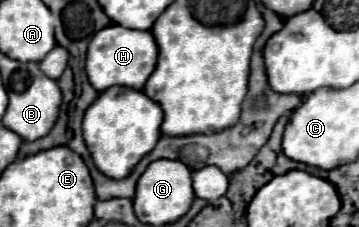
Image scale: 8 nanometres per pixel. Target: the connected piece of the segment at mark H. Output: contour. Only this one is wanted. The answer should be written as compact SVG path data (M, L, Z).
M107 25L93 35L87 51L87 77L97 91L105 91L109 85L125 85L131 89L143 89L149 73L153 73L157 63L157 43L151 31L125 29L121 25Z

